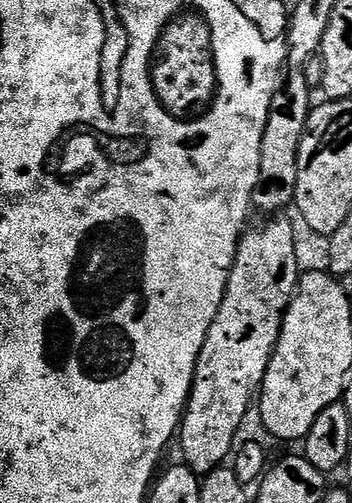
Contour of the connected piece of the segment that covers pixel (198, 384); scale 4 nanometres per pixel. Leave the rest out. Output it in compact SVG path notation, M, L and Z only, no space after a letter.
M284 217L269 218L272 219L269 223L253 231L245 230L240 236L224 300L198 357L196 379L184 409L178 444L184 454L183 462L201 477L216 470L233 454L236 434L264 385L284 315L300 286L302 266L296 252L296 231L290 220L280 218Z

